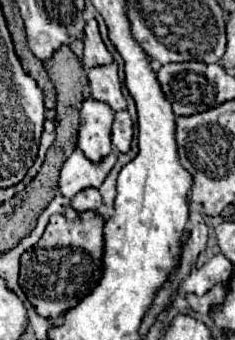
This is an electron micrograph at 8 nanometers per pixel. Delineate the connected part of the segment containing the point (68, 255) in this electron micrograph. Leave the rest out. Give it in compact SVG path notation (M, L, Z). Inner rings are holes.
M84 211L76 219L52 215L42 239L22 255L20 285L38 315L60 323L62 315L70 311L70 307L76 307L98 285L102 277L104 225L106 219L96 211Z

